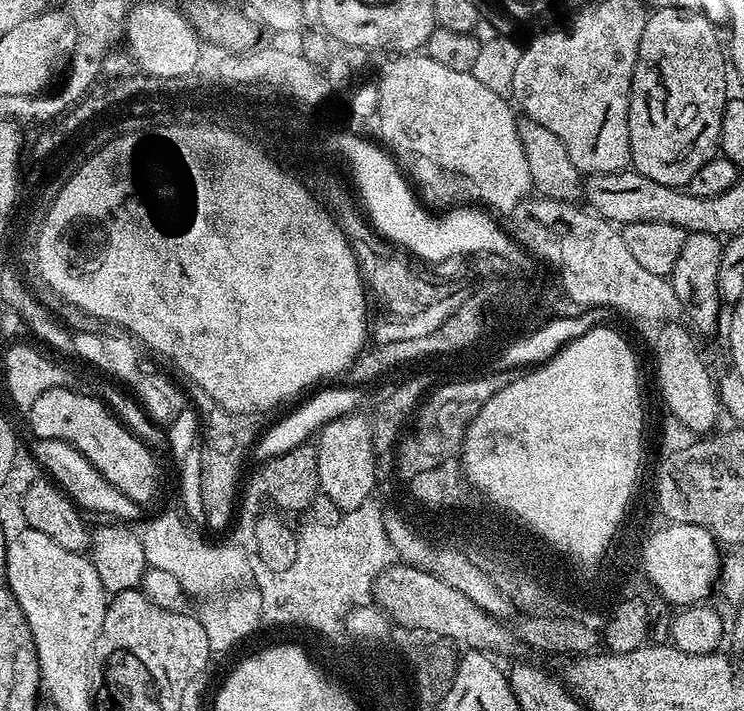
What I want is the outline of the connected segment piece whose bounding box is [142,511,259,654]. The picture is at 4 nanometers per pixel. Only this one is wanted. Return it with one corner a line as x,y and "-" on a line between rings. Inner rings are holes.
179,511
164,512
156,516
142,531
145,558
148,568
166,570
174,574
181,583
182,590
189,597
197,596
200,600
208,600
204,608
202,623
206,630
206,638
213,653
228,652
235,644
240,644
253,635
253,625
257,621
259,601
252,592
238,595
230,601
227,597
228,585
250,586
250,574
253,561
250,556
232,544
211,544
204,540
203,531
189,523
-
232,608
232,614
230,614

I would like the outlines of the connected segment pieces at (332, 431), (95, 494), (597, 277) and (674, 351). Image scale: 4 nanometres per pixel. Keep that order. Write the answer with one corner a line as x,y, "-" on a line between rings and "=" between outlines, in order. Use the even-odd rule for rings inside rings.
360,414
346,415
329,422
321,428
314,440
320,492
332,498
344,512
361,506
362,502
376,492
378,455
372,441
372,425
368,416
366,418
358,415
=
36,440
33,443
32,452
36,455
36,460
49,472
57,488
76,505
77,508
88,512
101,512
104,516
113,516
111,518
116,522
132,522
136,520
142,512
141,505
134,502
134,498
126,498
122,490
110,486
102,474
92,465
77,448
70,446
61,440
=
525,200
514,213
520,244
530,253
539,249
548,264
563,265
560,272
564,283
578,301
593,303
597,308
616,304
642,316
676,316
677,312
684,311
678,294
674,294
671,279
645,270
634,259
634,254
630,254
624,233
617,225
603,220
587,207
576,207
580,206
566,200
=
685,325
668,328
664,331
664,335
660,336
660,341
654,348
654,354
656,354
656,380
660,383
660,386
658,386
659,399
662,404
665,404
672,411
672,416
678,423
685,424
690,431
696,432
692,434
708,434
715,429
712,427
715,426
716,419
722,416
720,393
717,381
714,376
712,380
711,374
708,373
708,368
704,365
704,360
700,357
700,352
696,349
696,344
692,341
691,335
693,336
693,333

